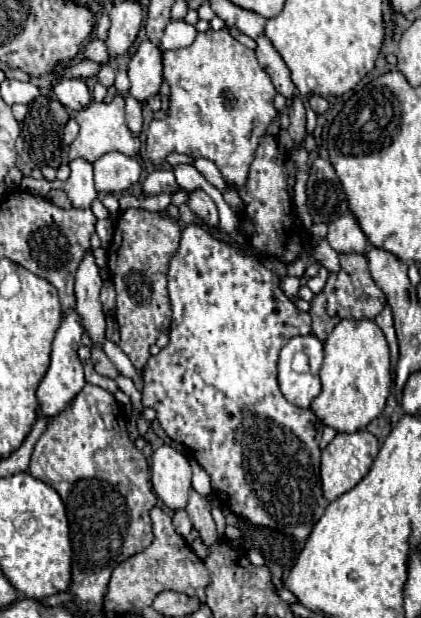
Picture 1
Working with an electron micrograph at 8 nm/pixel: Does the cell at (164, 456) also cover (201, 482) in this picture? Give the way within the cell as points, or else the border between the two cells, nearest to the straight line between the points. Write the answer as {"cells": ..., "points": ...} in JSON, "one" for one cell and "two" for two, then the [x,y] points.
{"cells":"two","points":[[186,453],[193,473],[191,480],[191,488]]}

